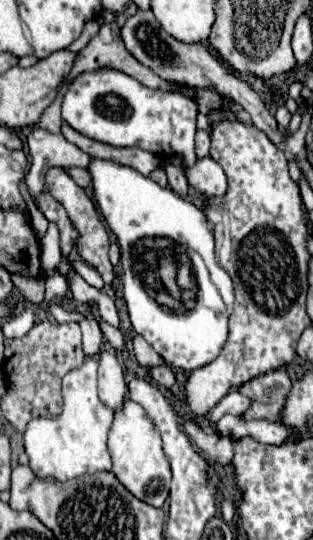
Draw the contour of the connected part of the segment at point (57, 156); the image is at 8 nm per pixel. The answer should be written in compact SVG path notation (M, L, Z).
M36 129L26 139L32 165L26 175L28 193L38 206L38 196L44 189L44 177L50 167L84 167L90 163L90 157L82 153L76 145L68 143L62 133L50 133L46 129Z

